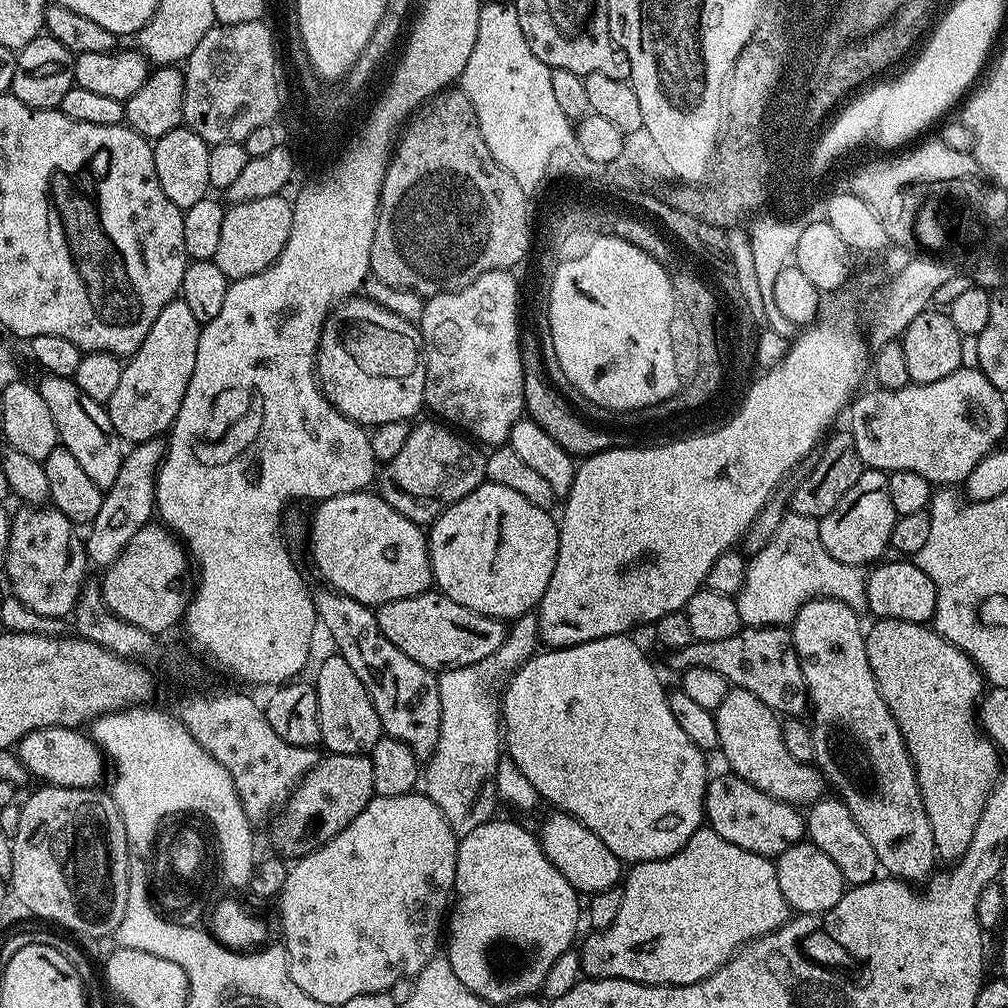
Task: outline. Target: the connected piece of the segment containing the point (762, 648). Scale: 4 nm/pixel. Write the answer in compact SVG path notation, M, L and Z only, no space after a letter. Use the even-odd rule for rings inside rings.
M769 626L766 628L741 627L734 638L721 638L719 642L702 642L693 640L690 646L682 646L682 650L671 653L672 668L676 674L683 674L691 668L705 668L714 670L717 674L722 674L729 685L742 690L750 690L766 706L770 706L773 712L783 714L788 718L796 718L801 715L800 711L809 707L808 688L804 685L804 675L800 669L800 658L796 655L796 647L792 641L792 633L784 626Z

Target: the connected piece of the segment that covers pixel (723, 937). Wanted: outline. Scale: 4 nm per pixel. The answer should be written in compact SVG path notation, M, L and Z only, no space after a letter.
M707 826L700 827L684 847L679 848L672 856L661 860L642 860L631 865L622 880L624 893L622 894L622 910L618 910L618 918L614 918L614 926L601 932L593 931L592 936L584 940L584 945L578 948L580 953L580 970L585 977L593 980L633 980L639 984L693 984L706 979L714 974L735 956L750 940L756 940L775 928L781 928L790 918L790 907L783 897L783 892L778 886L778 876L775 874L775 863L769 857L759 856L750 850L742 850L742 846L734 846L734 842L726 842L716 831Z

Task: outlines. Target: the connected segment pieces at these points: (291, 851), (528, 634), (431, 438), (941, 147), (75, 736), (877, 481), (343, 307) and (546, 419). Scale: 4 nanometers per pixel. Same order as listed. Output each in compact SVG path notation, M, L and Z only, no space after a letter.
M331 753L321 757L316 765L308 771L299 785L285 801L284 809L281 811L280 825L274 834L278 849L285 857L299 858L311 852L317 845L322 845L330 838L338 835L342 829L353 821L354 817L369 804L375 796L373 762L369 755L338 755Z
M527 612L511 621L504 637L504 644L494 654L490 654L490 658L482 658L482 662L474 662L470 666L439 673L438 694L442 702L440 733L436 748L432 751L432 755L427 757L426 767L422 772L422 788L438 806L438 810L442 810L446 822L450 822L452 831L457 837L466 838L474 830L474 826L482 826L482 822L493 819L495 812L492 811L495 810L496 804L498 805L496 767L502 758L502 717L500 715L502 700L498 693L526 661L537 655L541 644L536 612Z
M432 422L436 424L420 424L411 429L406 438L406 444L394 458L387 461L379 469L378 493L386 503L406 518L419 526L431 525L432 521L438 519L444 511L454 502L466 498L480 484L486 480L486 462L488 457L483 447L477 446L467 435L453 430L447 423Z
M943 138L928 140L925 144L918 143L920 142L913 143L907 150L900 150L892 155L884 154L881 155L884 156L881 160L872 160L869 164L862 165L853 174L850 184L850 191L862 198L862 202L866 202L866 206L870 206L870 210L874 210L878 218L882 218L882 226L886 226L889 241L894 246L896 244L904 248L916 248L918 244L914 235L914 224L919 209L900 208L900 195L907 188L912 188L915 184L951 186L960 183L968 186L973 183L972 179L978 176L978 165L972 152L954 150Z
M43 728L20 739L18 755L24 767L40 782L57 788L95 788L104 776L106 757L83 731L74 728Z
M877 468L867 469L858 482L838 498L838 506L834 506L830 514L819 517L822 546L826 546L830 558L838 558L838 562L843 564L875 565L883 557L880 555L889 551L890 534L896 518L894 502L890 502L888 473L879 472Z
M357 294L340 301L328 313L316 351L316 378L324 397L348 420L357 424L375 426L399 420L411 421L425 407L424 350L419 327L413 321L402 318L390 310L375 304L373 300Z
M521 331L519 341L520 365L524 368L524 411L527 419L537 423L573 458L587 458L613 447L614 440L611 434L603 432L603 427L589 423L551 383L545 372L544 357L540 354L540 341L536 339L535 331Z

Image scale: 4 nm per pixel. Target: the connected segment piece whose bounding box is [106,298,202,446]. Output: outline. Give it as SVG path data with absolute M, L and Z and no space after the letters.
M182 298L171 300L162 314L154 318L154 326L150 326L150 334L146 334L142 346L127 357L122 378L106 405L110 422L114 422L114 430L118 430L121 440L135 446L163 437L171 429L182 406L190 374L194 374L201 327Z

